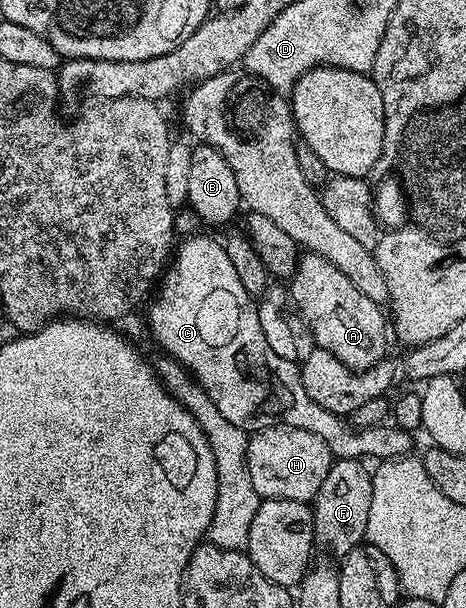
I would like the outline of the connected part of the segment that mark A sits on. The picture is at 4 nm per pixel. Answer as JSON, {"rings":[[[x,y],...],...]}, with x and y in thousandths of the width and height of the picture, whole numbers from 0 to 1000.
{"rings":[[[650,418],[618,470],[633,502],[648,510],[644,523],[674,549],[680,569],[704,574],[704,581],[764,612],[788,610],[830,589],[833,525],[822,507],[781,488],[781,482],[773,482],[773,475],[712,436],[712,429],[685,419]]]}

